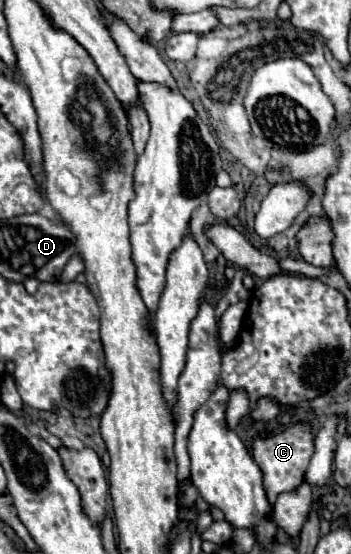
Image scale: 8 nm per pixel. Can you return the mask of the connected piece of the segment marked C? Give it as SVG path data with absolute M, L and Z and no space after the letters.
M296 422L282 432L260 432L252 440L252 456L258 468L264 474L264 490L268 494L270 504L282 494L282 492L294 492L298 484L304 482L304 474L308 468L308 462L314 454L314 434L308 422Z

